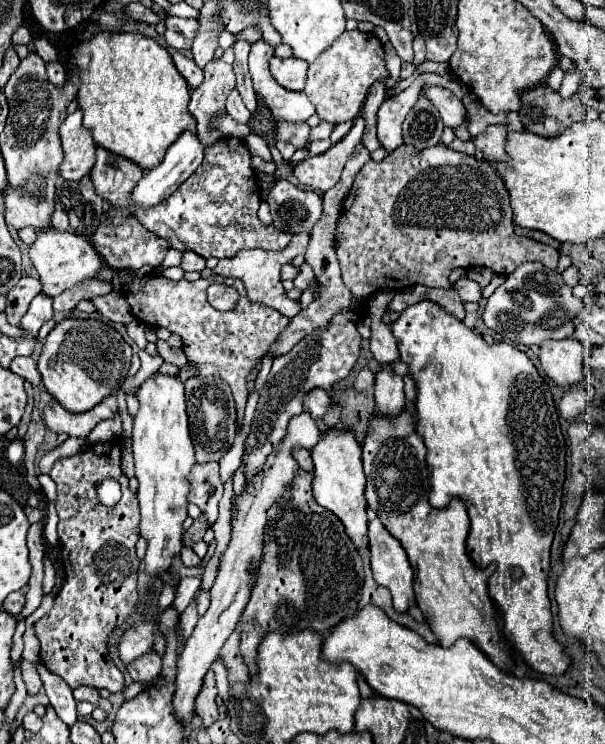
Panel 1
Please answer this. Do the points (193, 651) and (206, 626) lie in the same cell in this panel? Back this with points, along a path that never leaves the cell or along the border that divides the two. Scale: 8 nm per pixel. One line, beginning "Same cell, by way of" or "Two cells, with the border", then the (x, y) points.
Same cell, by way of (203, 642)

